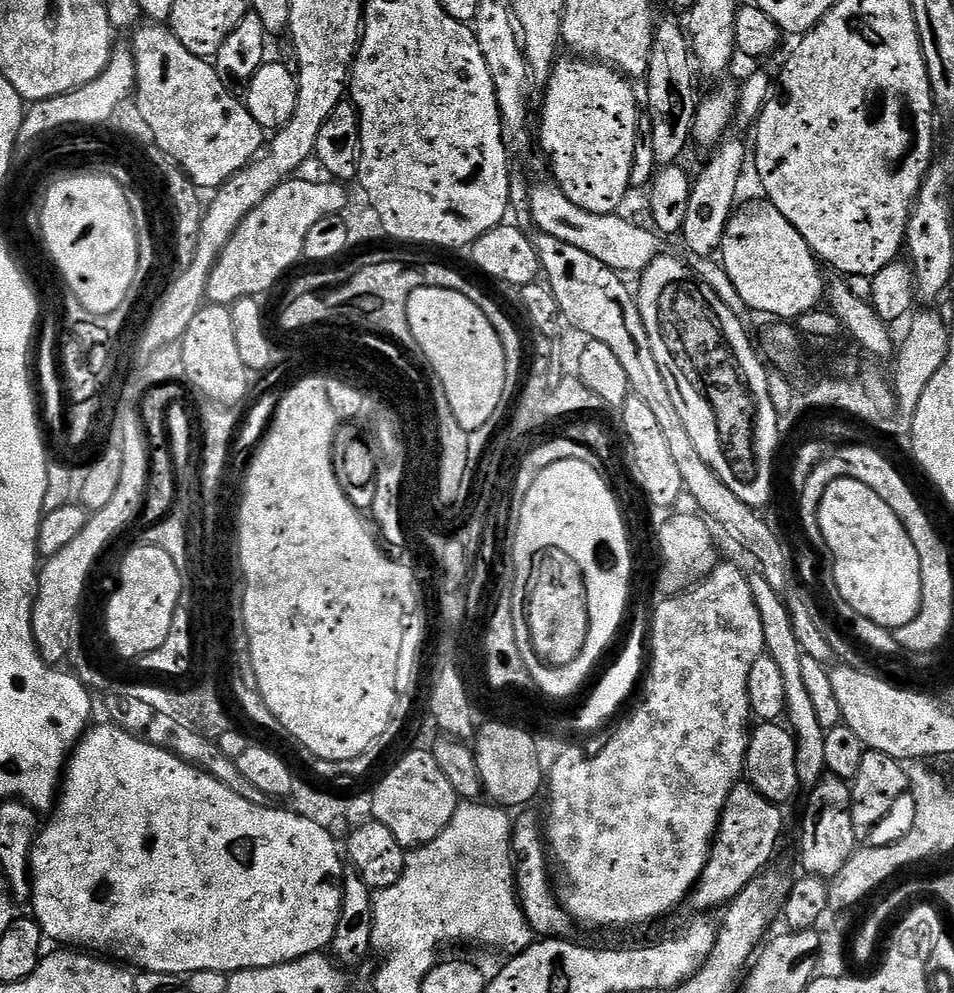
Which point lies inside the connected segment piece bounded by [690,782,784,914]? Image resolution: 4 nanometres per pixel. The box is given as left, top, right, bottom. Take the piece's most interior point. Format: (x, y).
(750, 826)

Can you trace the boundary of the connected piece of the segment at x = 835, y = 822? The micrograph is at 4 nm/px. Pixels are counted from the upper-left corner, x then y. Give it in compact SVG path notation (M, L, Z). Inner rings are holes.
M836 777L822 779L809 793L806 814L800 830L800 864L805 875L831 880L858 848L858 837L853 826L851 789Z

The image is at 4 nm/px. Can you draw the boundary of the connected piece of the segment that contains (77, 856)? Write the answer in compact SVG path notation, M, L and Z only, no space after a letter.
M103 722L97 726L89 727L88 731L81 736L80 741L72 749L66 767L63 769L64 785L60 788L60 801L56 804L56 809L52 812L49 820L43 821L42 827L36 833L36 842L32 846L32 857L30 858L30 871L32 873L32 899L30 901L31 915L35 921L40 924L43 935L50 941L57 940L57 945L71 946L76 950L87 950L92 954L99 954L104 958L111 958L116 962L123 962L125 965L131 966L136 970L145 972L165 972L166 974L174 974L175 976L187 977L194 972L202 970L218 970L219 972L233 973L238 970L254 970L262 966L278 966L286 962L294 962L298 958L306 958L315 952L324 952L331 945L334 938L334 930L338 926L338 918L342 910L342 881L346 871L345 861L342 859L342 852L336 849L336 840L331 835L329 829L318 826L315 822L310 822L308 818L299 817L298 814L292 812L287 807L283 808L264 808L263 803L255 804L254 802L246 802L246 798L238 798L238 794L234 794L234 790L230 790L222 782L218 782L209 775L208 772L201 772L199 768L179 760L172 752L167 752L154 746L147 744L144 740L132 736L129 732L122 728L117 728L111 722Z

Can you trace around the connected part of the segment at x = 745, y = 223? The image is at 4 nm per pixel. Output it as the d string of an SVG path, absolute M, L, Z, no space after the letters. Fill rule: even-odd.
M766 198L752 200L749 204L741 203L728 217L724 233L720 239L718 260L730 282L734 284L738 294L741 295L745 309L753 308L756 312L765 312L768 318L779 318L784 322L795 321L798 316L807 316L813 311L816 303L823 301L826 296L826 282L820 278L818 257L812 248L794 230L794 226L776 209Z

